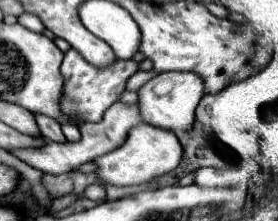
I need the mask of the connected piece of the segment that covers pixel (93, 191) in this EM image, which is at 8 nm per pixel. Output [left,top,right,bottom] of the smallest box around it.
[84,184,106,202]

